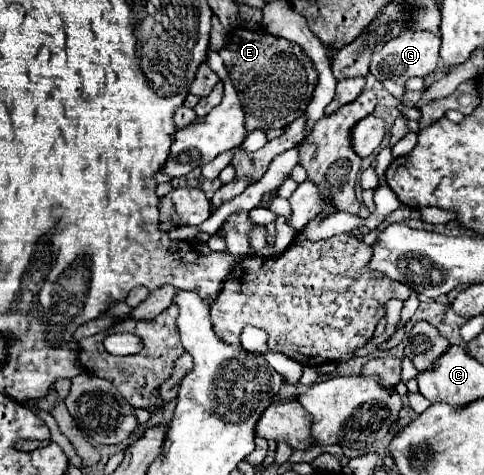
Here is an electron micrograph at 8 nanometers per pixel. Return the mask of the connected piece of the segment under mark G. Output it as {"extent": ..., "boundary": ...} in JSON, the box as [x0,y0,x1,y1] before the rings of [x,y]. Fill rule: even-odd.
{"extent":[370,31,440,99],"boundary":[[[404,31],[402,35],[388,41],[378,53],[372,55],[370,75],[374,75],[390,95],[394,95],[396,99],[402,99],[402,95],[406,93],[404,85],[406,85],[408,79],[426,77],[426,75],[436,71],[436,67],[438,67],[438,51],[440,51],[440,37],[436,37],[436,35],[428,33],[428,31],[424,31],[424,33]]]}

